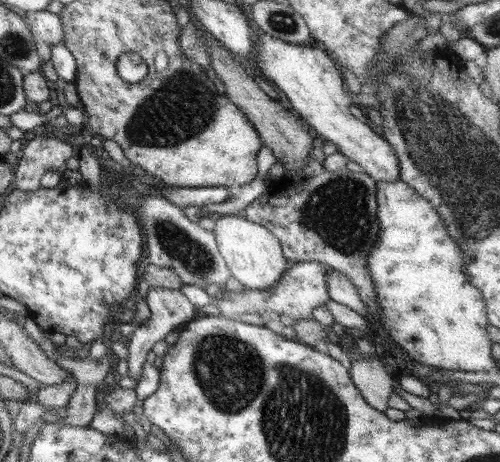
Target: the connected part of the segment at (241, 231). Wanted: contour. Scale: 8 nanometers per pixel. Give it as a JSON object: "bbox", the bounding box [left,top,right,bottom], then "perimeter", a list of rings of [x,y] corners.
{"bbox":[212,214,293,289],"perimeter":[[[242,214],[215,216],[215,220],[216,227],[212,232],[216,234],[218,249],[225,259],[228,269],[231,271],[231,275],[247,289],[270,289],[270,287],[274,287],[274,285],[282,279],[284,273],[292,267],[293,262],[286,258],[284,252],[282,252],[280,240],[278,240],[268,228],[247,221]]]}

